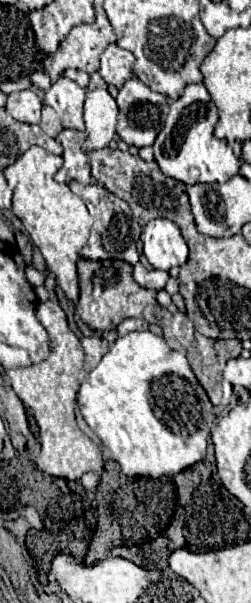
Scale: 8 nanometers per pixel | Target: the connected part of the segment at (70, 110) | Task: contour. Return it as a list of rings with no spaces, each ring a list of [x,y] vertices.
[[[61,76],[55,84],[51,84],[51,88],[45,90],[43,98],[43,104],[51,106],[59,114],[63,128],[75,128],[75,130],[85,128],[83,102],[85,102],[85,90],[65,76]]]

